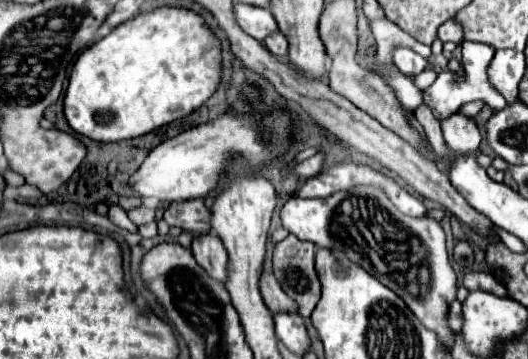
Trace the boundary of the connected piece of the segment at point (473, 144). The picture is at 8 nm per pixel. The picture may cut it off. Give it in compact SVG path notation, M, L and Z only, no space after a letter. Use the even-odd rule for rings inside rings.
M455 113L441 123L445 143L457 153L473 153L479 145L479 133L475 123L467 123L463 115ZM475 131L475 133L473 133Z

